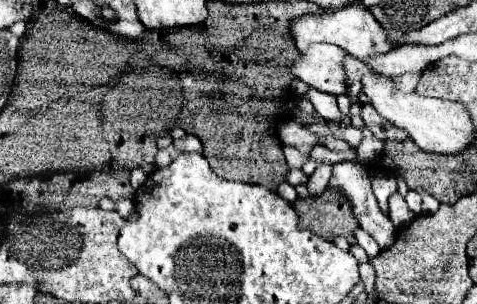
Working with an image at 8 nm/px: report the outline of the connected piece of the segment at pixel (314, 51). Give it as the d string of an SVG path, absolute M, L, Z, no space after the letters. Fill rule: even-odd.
M314 43L288 67L288 71L318 91L344 95L346 93L346 75L342 67L344 55L346 53L336 45Z

